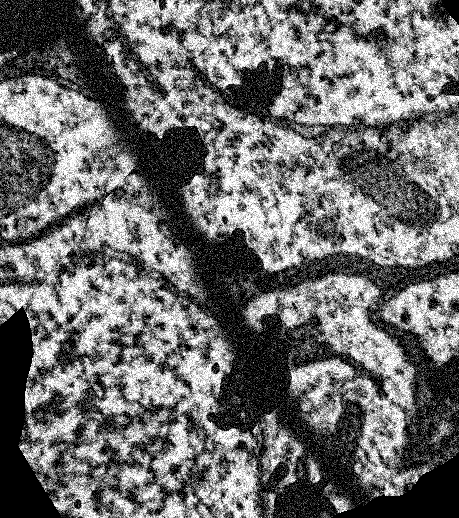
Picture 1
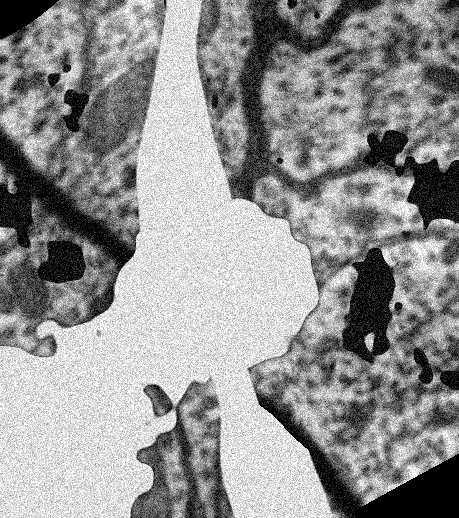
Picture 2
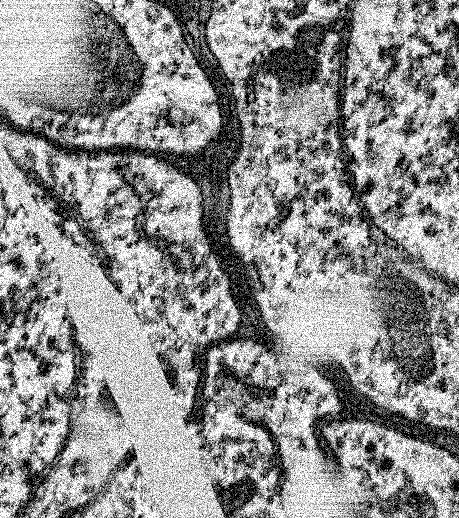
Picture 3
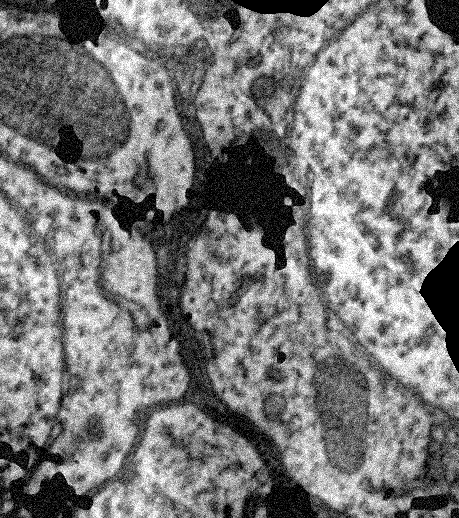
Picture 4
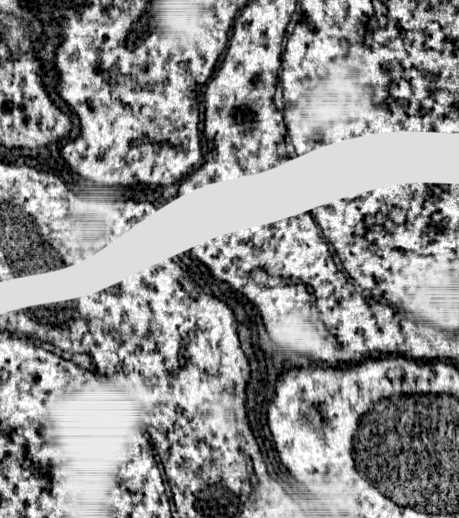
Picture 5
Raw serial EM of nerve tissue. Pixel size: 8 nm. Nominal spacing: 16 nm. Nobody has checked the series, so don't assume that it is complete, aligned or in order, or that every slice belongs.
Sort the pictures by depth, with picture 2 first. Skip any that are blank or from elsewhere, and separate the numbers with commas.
2, 4, 5, 3, 1

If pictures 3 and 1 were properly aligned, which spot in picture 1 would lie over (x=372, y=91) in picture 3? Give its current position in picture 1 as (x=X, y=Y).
(x=181, y=64)

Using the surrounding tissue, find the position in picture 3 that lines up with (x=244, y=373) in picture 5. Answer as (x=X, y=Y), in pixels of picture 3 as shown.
(x=235, y=171)

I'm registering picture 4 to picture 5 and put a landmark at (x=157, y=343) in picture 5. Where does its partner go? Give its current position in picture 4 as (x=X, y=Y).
(x=258, y=310)

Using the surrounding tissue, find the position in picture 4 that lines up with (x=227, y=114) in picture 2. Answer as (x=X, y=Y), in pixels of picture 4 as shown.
(x=259, y=401)

